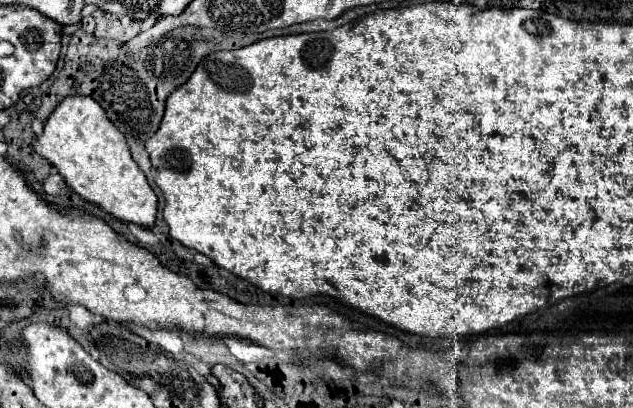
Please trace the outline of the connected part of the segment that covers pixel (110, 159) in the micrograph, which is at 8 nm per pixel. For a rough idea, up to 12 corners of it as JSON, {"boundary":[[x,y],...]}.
{"boundary":[[71,95],[33,149],[87,203],[145,229],[157,197],[91,97]]}

